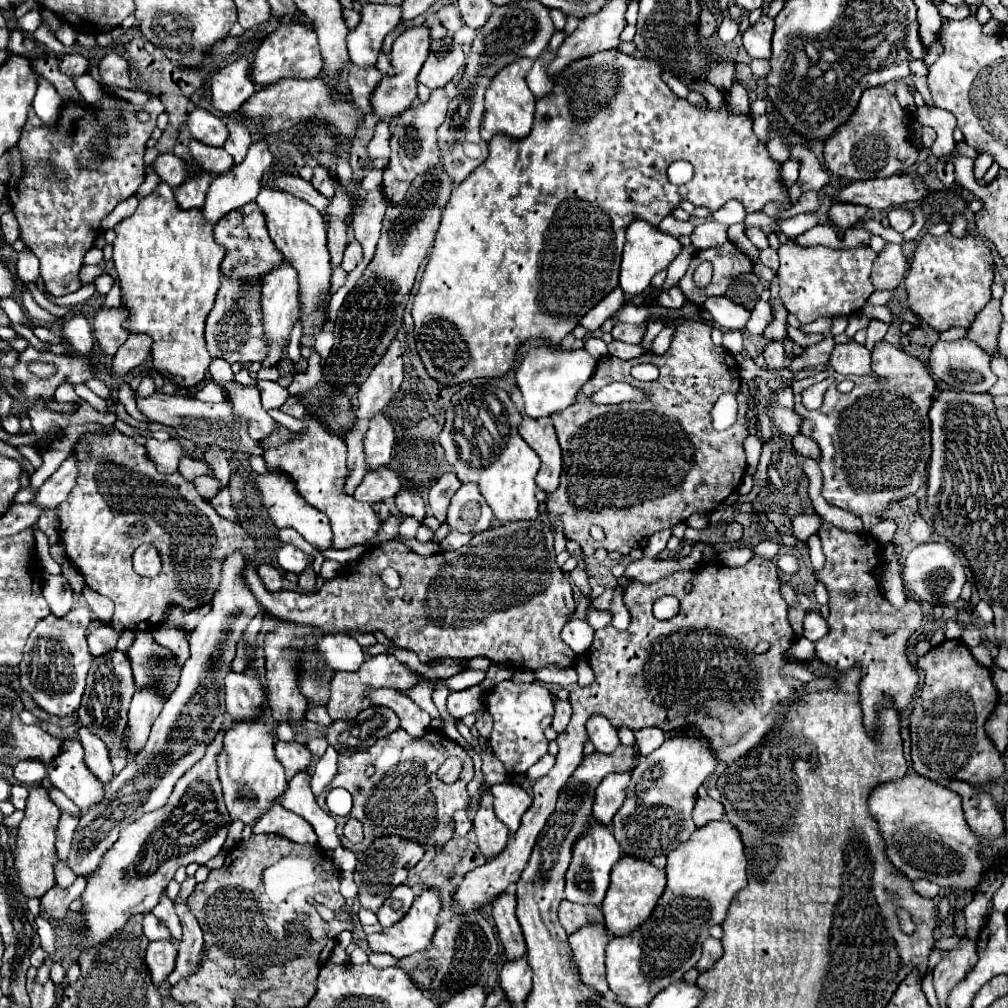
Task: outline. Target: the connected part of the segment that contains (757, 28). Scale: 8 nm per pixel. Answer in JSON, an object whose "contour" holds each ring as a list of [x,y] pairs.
{"contour":[[[765,14],[761,20],[743,32],[743,46],[751,58],[771,58],[771,36],[773,36],[773,20]]]}

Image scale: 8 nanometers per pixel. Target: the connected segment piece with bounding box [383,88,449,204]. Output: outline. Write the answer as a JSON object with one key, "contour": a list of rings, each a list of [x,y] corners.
{"contour":[[[439,88],[439,90],[431,92],[431,98],[425,104],[419,104],[417,108],[409,108],[397,118],[399,124],[395,126],[393,136],[391,136],[391,160],[383,174],[383,194],[387,196],[389,202],[399,204],[403,200],[409,184],[413,182],[413,178],[421,172],[427,172],[429,166],[437,166],[437,162],[439,162],[437,128],[445,120],[447,106],[449,106],[449,98],[447,98],[445,90]]]}

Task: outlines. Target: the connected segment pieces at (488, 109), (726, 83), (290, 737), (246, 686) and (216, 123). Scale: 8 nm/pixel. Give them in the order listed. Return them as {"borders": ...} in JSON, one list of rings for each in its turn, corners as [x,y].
{"borders":[[[[519,58],[517,62],[503,68],[493,76],[487,92],[485,92],[485,116],[481,122],[481,138],[489,142],[495,134],[505,134],[513,140],[523,140],[531,132],[533,114],[535,114],[535,98],[527,88],[525,76],[531,70],[533,62],[529,58]]],[[[717,58],[717,62],[713,62],[713,70],[709,70],[707,82],[717,84],[717,88],[723,94],[727,94],[729,88],[733,86],[733,74],[735,74],[735,64],[731,60]]],[[[281,722],[281,724],[276,724],[277,738],[285,742],[294,742],[295,734],[291,726],[286,722]]],[[[227,674],[225,694],[227,694],[227,714],[235,718],[253,718],[257,706],[261,706],[263,684],[259,678],[249,678],[247,674]]],[[[199,106],[193,112],[189,112],[187,126],[189,126],[191,136],[207,146],[221,148],[229,136],[223,120],[219,116],[213,116],[211,112],[199,108]]]]}

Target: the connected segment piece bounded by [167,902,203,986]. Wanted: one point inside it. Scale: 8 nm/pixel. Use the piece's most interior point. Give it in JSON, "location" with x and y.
{"location":[190,948]}

